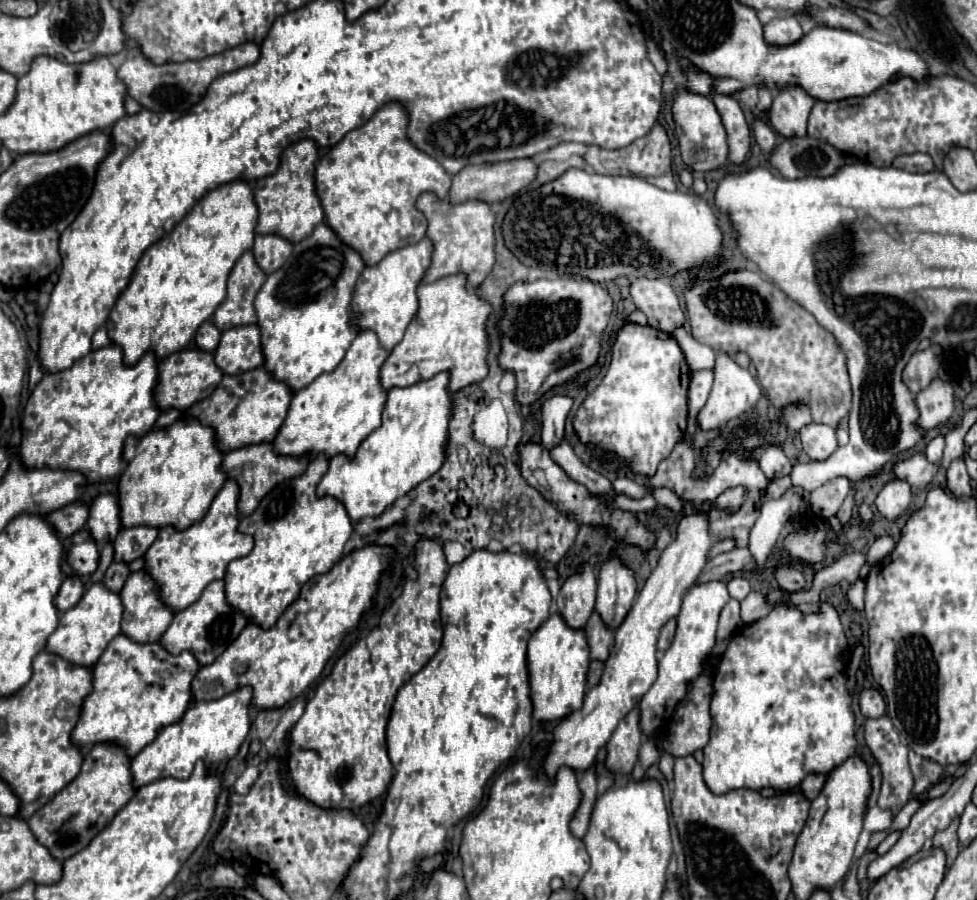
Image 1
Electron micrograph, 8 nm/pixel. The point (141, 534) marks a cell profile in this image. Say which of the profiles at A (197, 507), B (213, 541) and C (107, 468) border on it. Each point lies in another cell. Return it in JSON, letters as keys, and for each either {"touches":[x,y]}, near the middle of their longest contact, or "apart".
{"A":{"touches":[140,525]},"B":{"touches":[151,543]},"C":"apart"}

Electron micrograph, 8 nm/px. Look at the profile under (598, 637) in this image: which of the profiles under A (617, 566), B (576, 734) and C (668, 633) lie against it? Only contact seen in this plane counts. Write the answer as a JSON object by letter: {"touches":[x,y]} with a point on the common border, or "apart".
{"A":{"touches":[604,620]},"B":{"touches":[613,646]},"C":"apart"}

